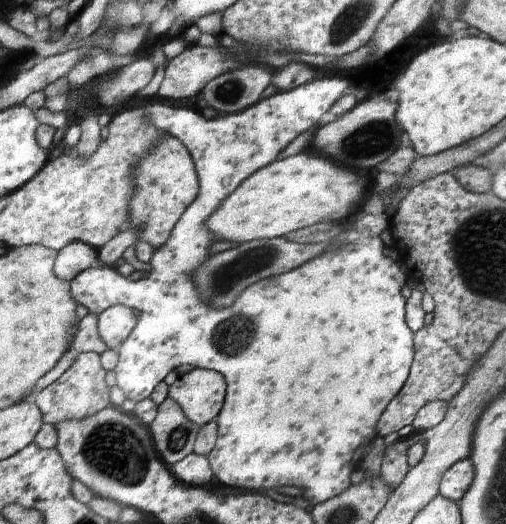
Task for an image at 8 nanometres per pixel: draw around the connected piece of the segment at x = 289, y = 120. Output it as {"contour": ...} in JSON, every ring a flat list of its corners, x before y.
{"contour":[[334,76,330,78,316,78,312,82,307,82,286,92,276,92,269,98,260,99,256,104,240,112,227,115,220,114,219,118,209,120,196,110,173,108,161,103,150,104,142,108,144,114,146,114,146,120,154,128,158,128,158,130,176,137,188,149,190,156,193,157,198,175,200,187,198,196,182,213,180,220,174,225,170,233,170,238,166,240,166,244,162,248,156,248,154,251,150,262,151,269,147,278,137,281,128,280,115,267,110,268,110,266,96,265,92,266,92,268,87,268,84,272,80,272,74,280,70,281,72,285,70,292,74,300,77,300,78,304,86,307,88,313,100,315,104,310,116,304,127,306,137,313,137,326,134,327,129,338,117,349,119,358,118,364,114,368,116,384,124,392,126,399,137,403,148,398,154,392,154,388,164,380,169,372,184,364,219,372,226,379,227,388,222,410,217,414,218,436,212,452,207,456,213,476,216,476,220,484,224,485,225,488,234,486,236,488,244,488,244,490,256,490,256,492,257,490,270,490,270,488,276,488,276,486,294,486,294,488,300,488,304,492,302,497,306,498,313,507,332,497,340,496,351,485,350,476,352,476,352,472,360,467,364,450,368,448,369,442,377,436,376,426,380,414,386,410,390,401,402,390,402,386,404,386,408,378,412,360,414,360,414,333,406,324,406,299,402,296,402,286,404,286,409,278,406,274,406,271,409,269,402,264,396,249,392,250,390,256,384,254,385,244,382,238,380,238,380,234,387,229,389,218,384,213,380,214,380,216,362,214,356,222,351,223,350,228,346,228,344,234,340,234,340,236,330,240,330,248,326,252,322,252,314,260,310,260,310,262,306,262,306,264,302,264,302,266,290,272,285,272,283,275,265,278,250,284,246,290,242,290,238,294,234,304,224,306,224,308,214,308,214,306,202,302,200,296,198,296,198,290,194,288,194,280,192,278,194,278,196,268,200,268,206,260,210,260,212,255,209,250,212,244,217,241,216,236,206,228,206,219,210,218,211,214,214,214,220,203,224,202,224,199,230,196,246,178,252,176,254,172,264,168,267,164,274,162,280,152,294,138,308,129,313,130,319,126,321,116,330,110,330,107,342,96,342,93,344,94,344,90,351,83,347,79]]}

